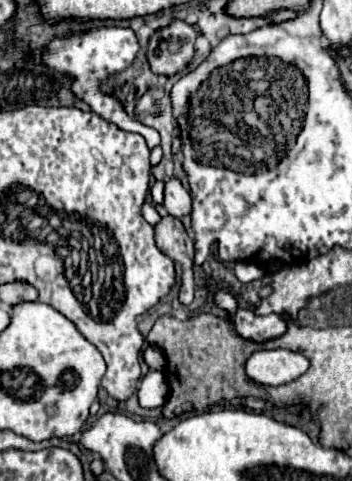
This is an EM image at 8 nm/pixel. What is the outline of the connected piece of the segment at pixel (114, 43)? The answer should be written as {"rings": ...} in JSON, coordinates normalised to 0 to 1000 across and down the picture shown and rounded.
{"rings":[[[295,54],[295,58],[256,62],[250,71],[233,71],[233,75],[210,71],[193,83],[148,83],[136,91],[136,108],[119,112],[119,129],[131,129],[131,137],[148,137],[153,146],[176,146],[176,154],[199,154],[210,162],[210,195],[222,195],[222,204],[250,212],[261,229],[278,241],[290,241],[301,254],[330,258],[352,274],[398,274],[415,287],[415,295],[455,295],[455,279],[438,266],[420,266],[381,245],[364,245],[347,220],[335,220],[330,204],[278,195],[278,170],[313,154],[347,150],[358,137],[369,137],[381,116],[386,116],[381,112],[381,67],[369,58],[330,58],[330,54],[301,58]]]}

